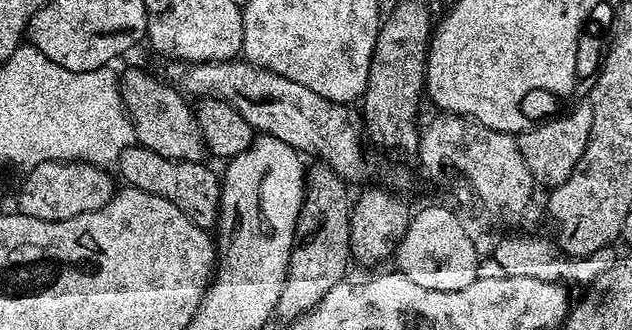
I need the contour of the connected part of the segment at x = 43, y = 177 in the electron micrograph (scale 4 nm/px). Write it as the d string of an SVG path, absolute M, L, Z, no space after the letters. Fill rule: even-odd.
M63 159L42 161L27 172L16 203L19 214L38 221L66 221L82 213L94 213L109 203L116 194L117 184L112 184L109 172L89 163L66 163Z

